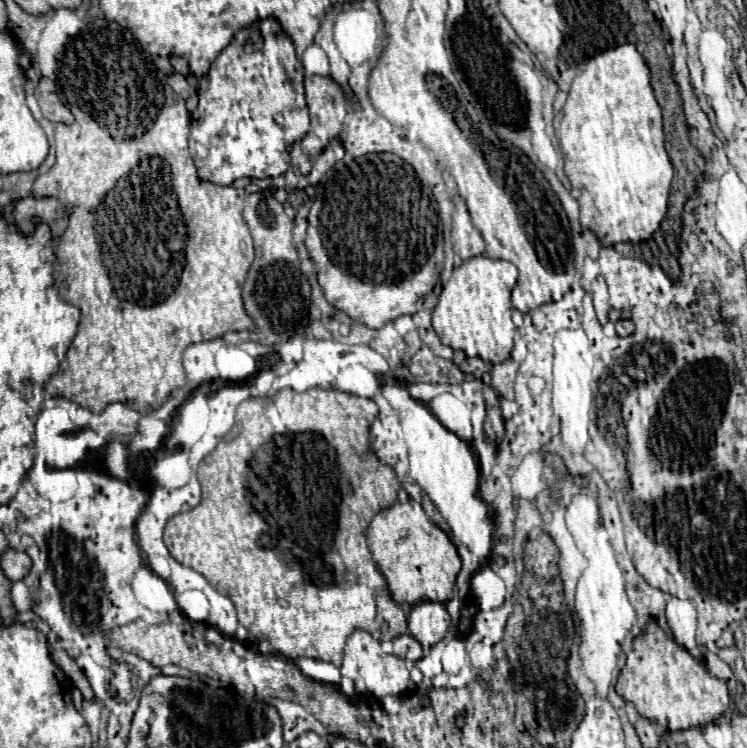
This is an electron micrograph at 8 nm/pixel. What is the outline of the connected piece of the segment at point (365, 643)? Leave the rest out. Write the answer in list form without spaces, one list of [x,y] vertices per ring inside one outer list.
[[[356,630],[348,638],[340,672],[342,672],[342,676],[354,680],[358,694],[368,694],[370,692],[378,699],[386,696],[386,694],[400,694],[410,684],[410,674],[408,674],[408,668],[406,668],[404,660],[394,656],[394,654],[386,654],[382,650],[382,642],[376,640],[372,634],[368,634],[366,630]]]

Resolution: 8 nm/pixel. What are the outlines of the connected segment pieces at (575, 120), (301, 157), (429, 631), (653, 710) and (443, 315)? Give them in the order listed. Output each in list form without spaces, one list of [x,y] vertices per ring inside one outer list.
[[[634,44],[616,46],[588,60],[586,68],[574,78],[564,108],[554,116],[554,132],[566,162],[566,176],[572,188],[582,192],[578,198],[582,226],[588,226],[608,244],[648,240],[668,212],[674,168],[664,146],[662,108],[654,98],[650,68]]]
[[[296,142],[296,144],[292,146],[290,156],[292,156],[292,170],[294,170],[298,176],[300,176],[300,174],[308,174],[308,172],[310,172],[310,168],[312,168],[312,160],[310,160],[310,156],[308,156],[308,154],[304,154],[304,152],[302,152],[300,142]]]
[[[420,600],[412,604],[408,614],[408,630],[410,634],[424,646],[430,648],[442,640],[450,626],[450,614],[442,602]]]
[[[650,622],[634,638],[634,648],[628,654],[616,684],[616,692],[632,702],[640,716],[660,724],[666,730],[684,730],[690,726],[702,726],[724,714],[730,704],[726,682],[712,676],[710,670],[696,660],[686,648],[666,636],[664,630]]]
[[[472,256],[454,268],[450,280],[444,284],[438,304],[432,312],[432,326],[442,344],[462,350],[466,356],[478,356],[492,364],[504,362],[510,356],[514,340],[512,300],[510,294],[518,282],[518,270],[508,260],[494,260],[488,256]]]

